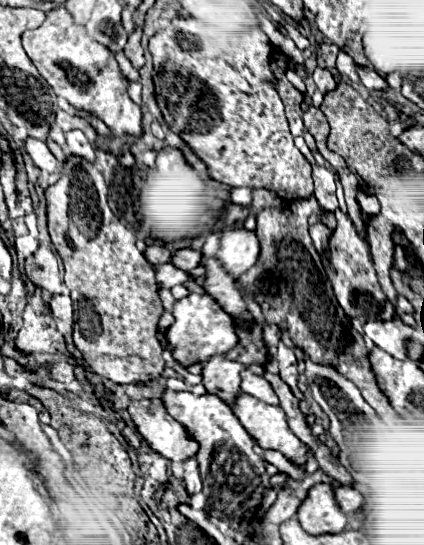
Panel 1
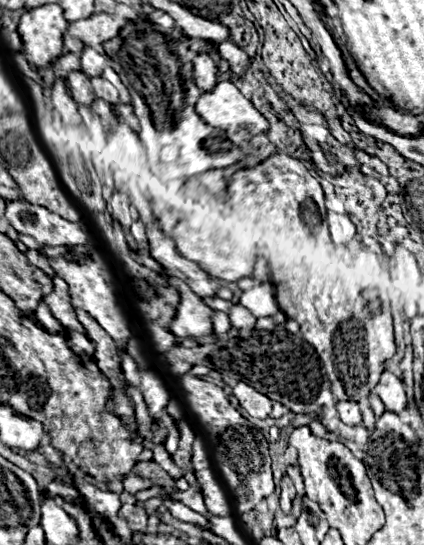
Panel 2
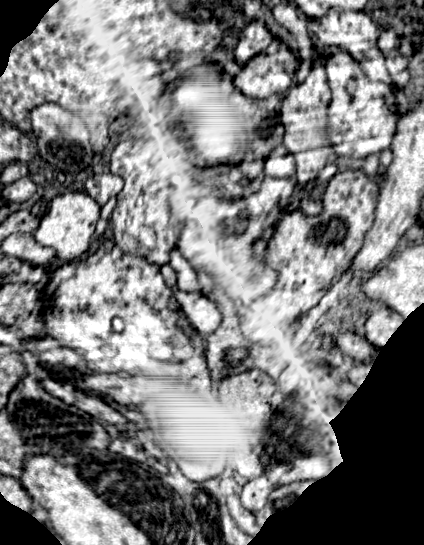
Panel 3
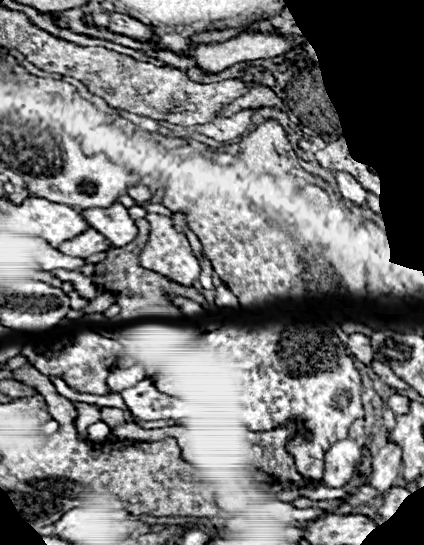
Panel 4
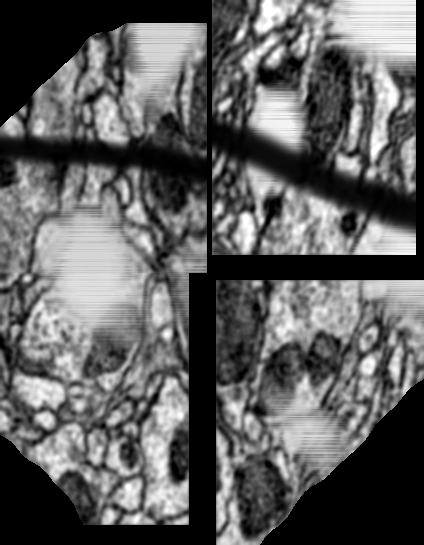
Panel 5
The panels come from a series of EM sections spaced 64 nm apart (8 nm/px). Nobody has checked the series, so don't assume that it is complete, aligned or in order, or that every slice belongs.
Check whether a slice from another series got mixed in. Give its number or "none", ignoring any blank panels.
3

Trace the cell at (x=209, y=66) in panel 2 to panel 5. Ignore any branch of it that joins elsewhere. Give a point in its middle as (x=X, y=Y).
(x=356, y=118)

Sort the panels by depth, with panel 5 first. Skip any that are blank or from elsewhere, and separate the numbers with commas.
5, 2, 1, 4

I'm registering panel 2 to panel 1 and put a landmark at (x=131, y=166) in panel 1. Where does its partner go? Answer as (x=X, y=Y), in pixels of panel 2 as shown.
(x=297, y=396)

